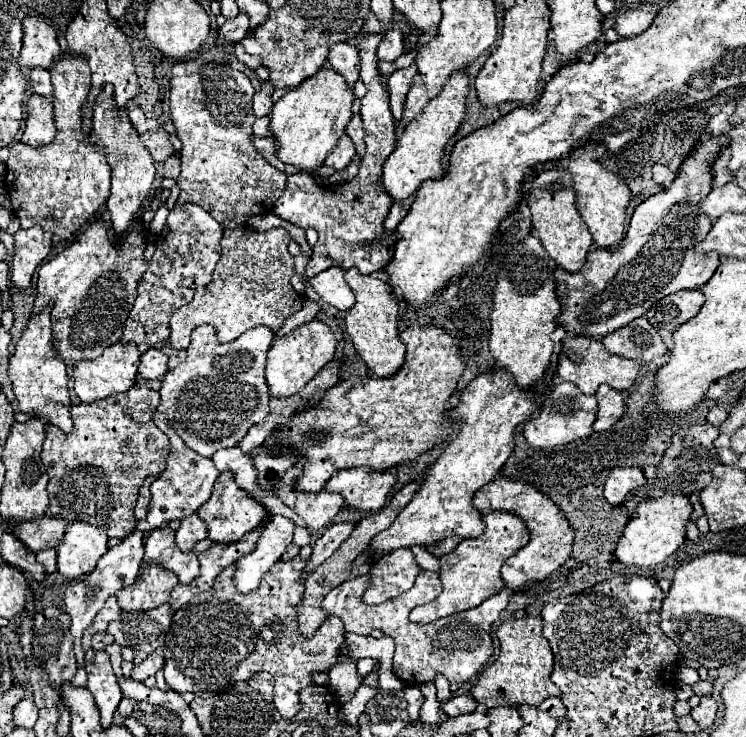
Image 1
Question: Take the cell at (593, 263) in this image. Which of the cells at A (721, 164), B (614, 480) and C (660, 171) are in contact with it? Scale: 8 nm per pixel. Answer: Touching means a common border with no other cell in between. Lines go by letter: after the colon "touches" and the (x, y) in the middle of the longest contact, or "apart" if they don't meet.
A: touches (713, 164)
B: apart
C: touches (672, 181)

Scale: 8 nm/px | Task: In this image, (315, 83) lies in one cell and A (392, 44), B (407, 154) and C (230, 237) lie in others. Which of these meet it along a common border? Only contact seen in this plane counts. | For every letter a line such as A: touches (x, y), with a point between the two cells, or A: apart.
A: apart
B: apart
C: apart

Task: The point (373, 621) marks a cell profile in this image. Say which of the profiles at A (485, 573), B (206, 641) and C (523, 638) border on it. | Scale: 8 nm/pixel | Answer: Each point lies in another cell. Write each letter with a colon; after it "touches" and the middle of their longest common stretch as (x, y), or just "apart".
A: touches (448, 615)
B: touches (340, 620)
C: touches (482, 669)

